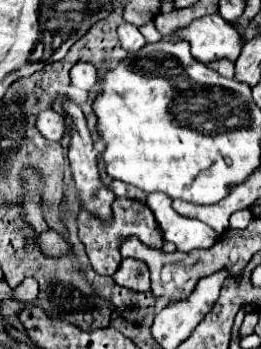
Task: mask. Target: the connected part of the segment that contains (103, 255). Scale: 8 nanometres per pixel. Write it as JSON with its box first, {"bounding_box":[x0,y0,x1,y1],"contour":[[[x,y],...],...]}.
{"bounding_box":[76,197,162,275],"contour":[[[126,197],[116,199],[112,205],[112,219],[108,223],[104,223],[104,219],[98,219],[96,215],[92,215],[88,209],[80,207],[80,209],[76,209],[76,225],[78,225],[78,237],[86,247],[86,255],[90,259],[94,271],[100,275],[114,275],[116,273],[116,269],[122,263],[120,243],[128,235],[138,235],[138,239],[146,247],[162,249],[162,231],[156,223],[152,211],[142,201],[134,201],[134,199],[126,199]]]}

